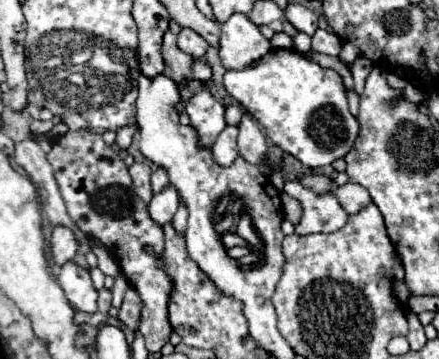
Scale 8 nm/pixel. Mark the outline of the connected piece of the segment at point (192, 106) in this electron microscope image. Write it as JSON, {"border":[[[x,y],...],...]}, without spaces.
{"border":[[[203,82],[203,88],[185,102],[185,112],[191,118],[191,126],[199,134],[197,146],[201,146],[201,148],[213,146],[213,142],[217,140],[221,130],[227,126],[225,124],[225,106],[211,96],[207,82]]]}

